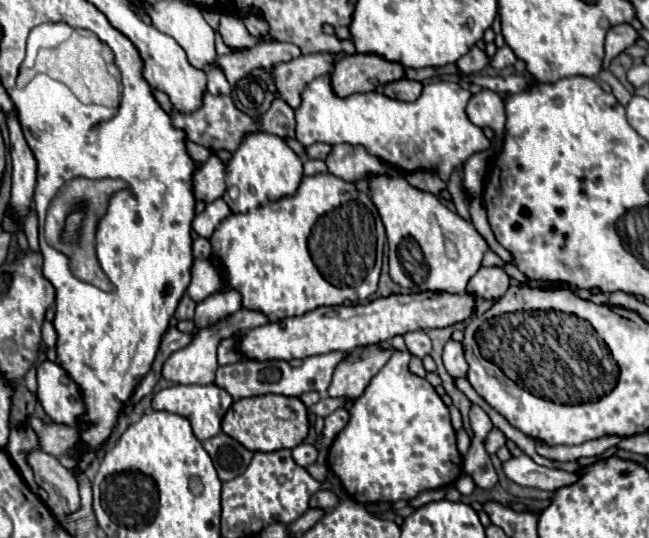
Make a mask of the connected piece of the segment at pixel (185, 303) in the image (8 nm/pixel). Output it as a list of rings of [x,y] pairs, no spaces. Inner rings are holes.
[[[184,294],[178,308],[176,308],[176,318],[178,320],[190,320],[190,318],[194,318],[194,310],[196,310],[196,302],[188,294]]]

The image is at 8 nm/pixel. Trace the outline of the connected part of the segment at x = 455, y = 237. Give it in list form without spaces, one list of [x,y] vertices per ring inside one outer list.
[[[378,176],[370,180],[372,200],[380,212],[380,218],[386,226],[388,234],[388,250],[390,250],[390,276],[396,284],[410,292],[464,292],[468,280],[480,268],[484,252],[490,250],[486,240],[476,232],[472,222],[462,220],[458,214],[450,212],[434,194],[412,188],[406,178],[386,178]]]

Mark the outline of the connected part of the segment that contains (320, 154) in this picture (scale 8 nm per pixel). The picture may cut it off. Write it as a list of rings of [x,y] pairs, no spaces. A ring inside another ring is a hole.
[[[312,144],[312,146],[306,150],[306,156],[308,156],[308,158],[320,158],[320,160],[324,160],[330,150],[332,150],[332,146],[328,146],[328,144]]]

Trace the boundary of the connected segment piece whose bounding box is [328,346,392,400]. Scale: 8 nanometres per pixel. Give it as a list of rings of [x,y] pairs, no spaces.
[[[366,346],[358,348],[346,358],[334,372],[332,384],[328,388],[328,394],[332,398],[360,398],[370,384],[370,380],[378,374],[378,370],[386,364],[390,358],[390,350],[382,352],[378,346]]]

